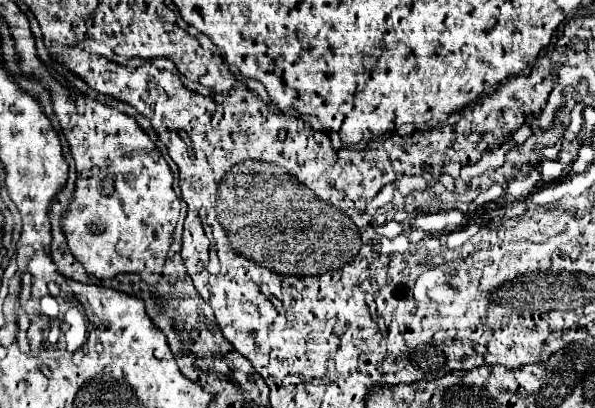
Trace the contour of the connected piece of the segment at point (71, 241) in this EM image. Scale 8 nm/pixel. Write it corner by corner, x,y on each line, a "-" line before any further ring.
82,97
82,105
80,101
76,103
76,113
82,117
82,125
64,129
64,137
76,163
76,189
68,211
60,219
68,249
86,273
96,279
112,279
120,273
156,273
166,263
180,215
180,201
172,189
172,171
148,135
126,113
110,109
90,97

